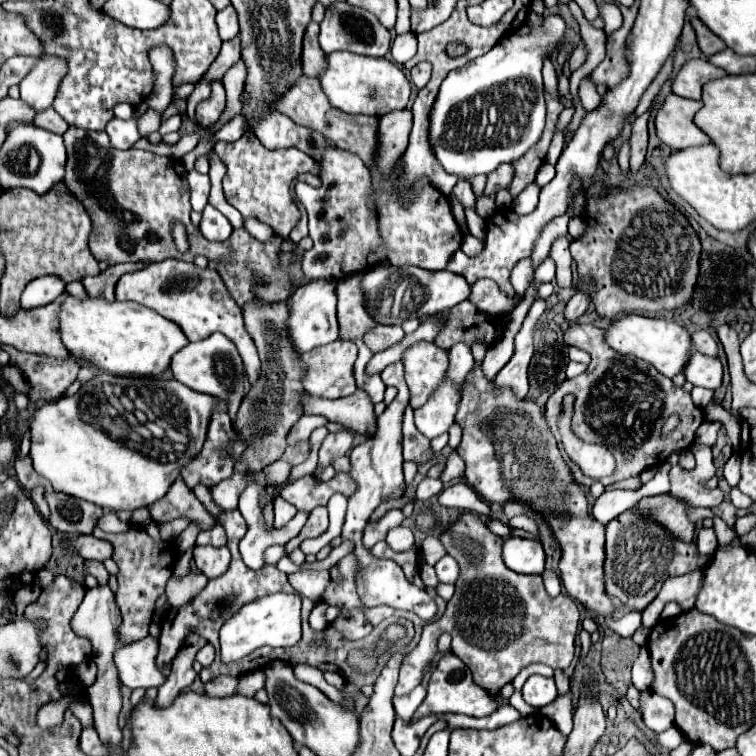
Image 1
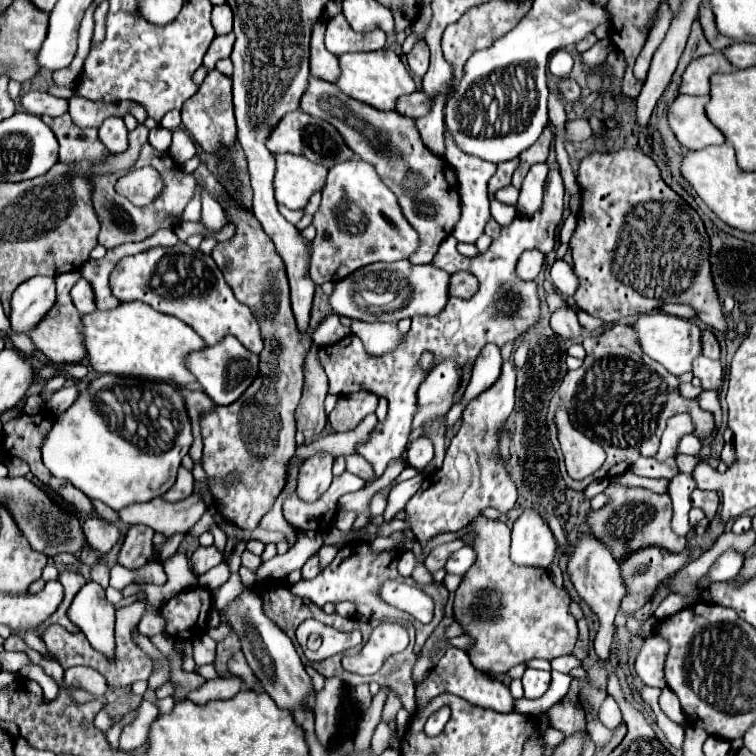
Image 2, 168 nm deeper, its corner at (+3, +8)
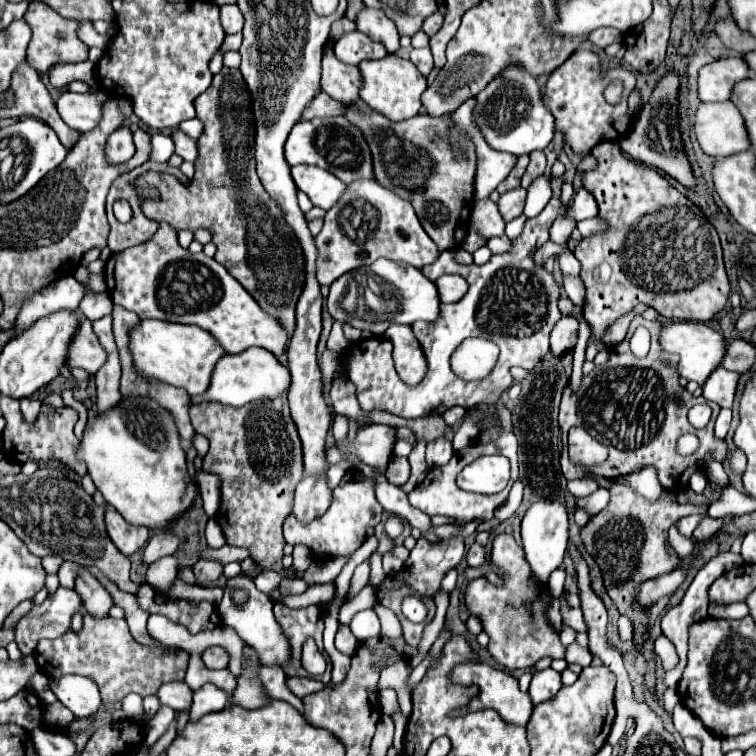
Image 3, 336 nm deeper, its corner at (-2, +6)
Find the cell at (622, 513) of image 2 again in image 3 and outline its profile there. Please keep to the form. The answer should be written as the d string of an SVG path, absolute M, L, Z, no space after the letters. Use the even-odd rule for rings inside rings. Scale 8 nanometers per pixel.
M613 482L609 490L611 490L609 504L587 522L587 526L581 530L581 538L585 550L593 556L593 560L601 568L607 594L617 606L619 614L631 620L635 640L645 642L649 638L647 630L649 610L641 610L641 606L637 606L637 586L641 586L641 582L645 580L659 578L661 574L667 574L677 568L679 560L669 550L667 530L679 518L695 514L695 506L677 504L676 494L667 490L663 491L663 498L659 502L649 502L617 482Z

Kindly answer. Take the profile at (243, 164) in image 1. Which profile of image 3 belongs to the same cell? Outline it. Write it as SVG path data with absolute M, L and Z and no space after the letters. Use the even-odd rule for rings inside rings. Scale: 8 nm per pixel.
M293 166L291 176L297 188L311 198L313 206L323 210L329 210L345 192L345 184L319 166Z

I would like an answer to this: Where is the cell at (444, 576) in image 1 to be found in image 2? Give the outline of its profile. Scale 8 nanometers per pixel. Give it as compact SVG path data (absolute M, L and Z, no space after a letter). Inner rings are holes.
M464 546L464 548L456 550L456 552L446 560L444 570L446 570L448 574L458 574L458 576L462 576L462 574L472 566L474 558L476 558L474 550L468 548L468 546Z

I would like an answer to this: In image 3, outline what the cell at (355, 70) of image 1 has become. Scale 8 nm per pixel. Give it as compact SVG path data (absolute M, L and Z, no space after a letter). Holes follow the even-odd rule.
M389 54L381 60L361 62L359 70L363 76L363 88L359 96L371 110L387 116L393 122L403 122L421 112L421 94L427 90L427 78L417 74L417 68L411 60L403 60L395 54Z

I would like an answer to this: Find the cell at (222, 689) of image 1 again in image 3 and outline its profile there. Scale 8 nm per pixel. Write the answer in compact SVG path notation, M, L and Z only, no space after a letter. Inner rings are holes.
M167 682L157 690L159 702L173 710L189 710L191 696L193 696L193 692L185 682Z

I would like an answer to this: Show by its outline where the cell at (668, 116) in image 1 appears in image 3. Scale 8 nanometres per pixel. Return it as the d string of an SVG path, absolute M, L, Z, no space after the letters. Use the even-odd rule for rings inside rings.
M703 102L695 116L695 136L705 154L725 158L751 148L745 120L733 102Z

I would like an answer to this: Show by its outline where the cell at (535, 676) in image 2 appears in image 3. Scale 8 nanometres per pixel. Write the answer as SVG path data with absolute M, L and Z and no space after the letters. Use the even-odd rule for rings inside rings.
M547 668L547 670L539 670L533 674L533 680L531 680L531 686L529 686L529 694L531 694L531 700L535 704L541 704L545 702L547 698L553 698L559 690L561 690L561 674L555 672L553 668Z

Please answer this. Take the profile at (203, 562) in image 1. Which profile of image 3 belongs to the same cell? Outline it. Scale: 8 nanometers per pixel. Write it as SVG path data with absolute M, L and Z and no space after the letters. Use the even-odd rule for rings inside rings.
M199 560L193 566L193 574L195 574L195 580L199 586L215 584L221 578L221 572L223 572L223 566L213 560Z

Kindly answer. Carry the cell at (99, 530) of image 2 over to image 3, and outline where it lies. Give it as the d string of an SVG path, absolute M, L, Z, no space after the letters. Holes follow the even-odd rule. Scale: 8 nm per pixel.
M111 506L105 512L105 524L107 524L107 532L113 540L113 544L117 544L117 548L125 554L131 556L133 552L137 552L139 548L143 548L149 540L149 530L147 528L137 528L131 526L117 510L113 510Z

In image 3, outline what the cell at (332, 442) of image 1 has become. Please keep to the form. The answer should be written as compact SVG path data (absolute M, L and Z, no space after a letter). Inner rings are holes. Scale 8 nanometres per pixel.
M327 476L303 478L295 488L295 506L293 516L299 522L311 522L325 514L331 502L331 490L327 488Z

